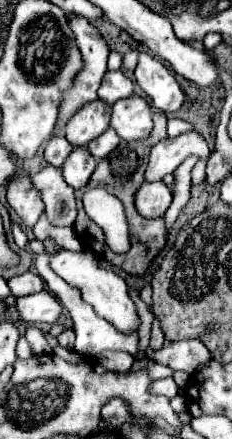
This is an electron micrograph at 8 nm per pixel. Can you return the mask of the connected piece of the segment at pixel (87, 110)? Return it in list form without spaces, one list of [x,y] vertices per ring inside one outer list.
[[[95,99],[83,105],[69,121],[67,121],[67,141],[73,145],[89,145],[95,137],[99,137],[109,127],[111,105]]]

